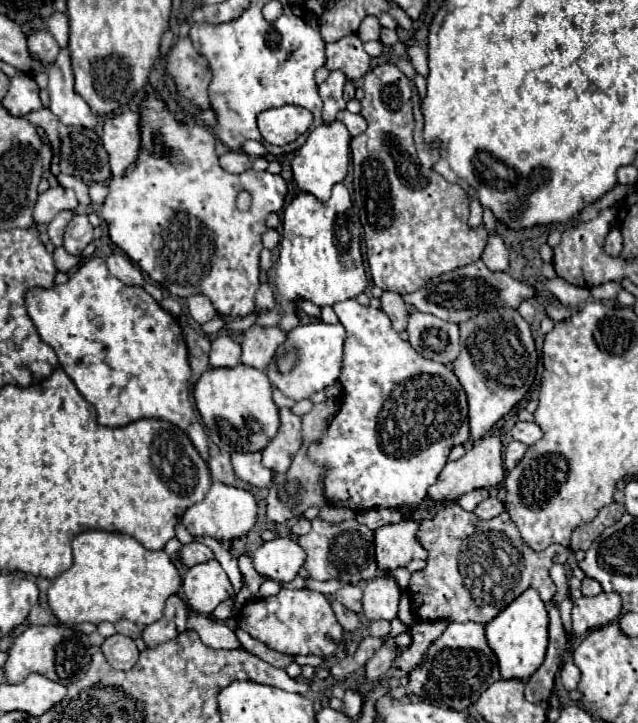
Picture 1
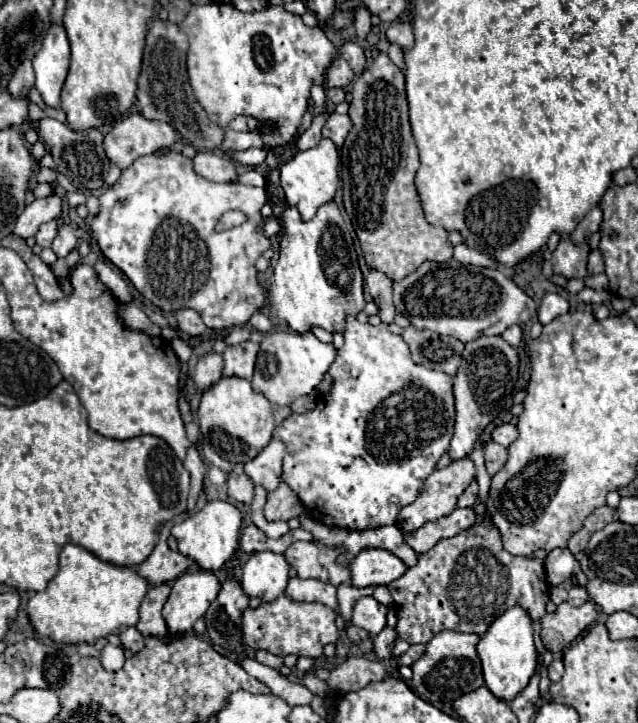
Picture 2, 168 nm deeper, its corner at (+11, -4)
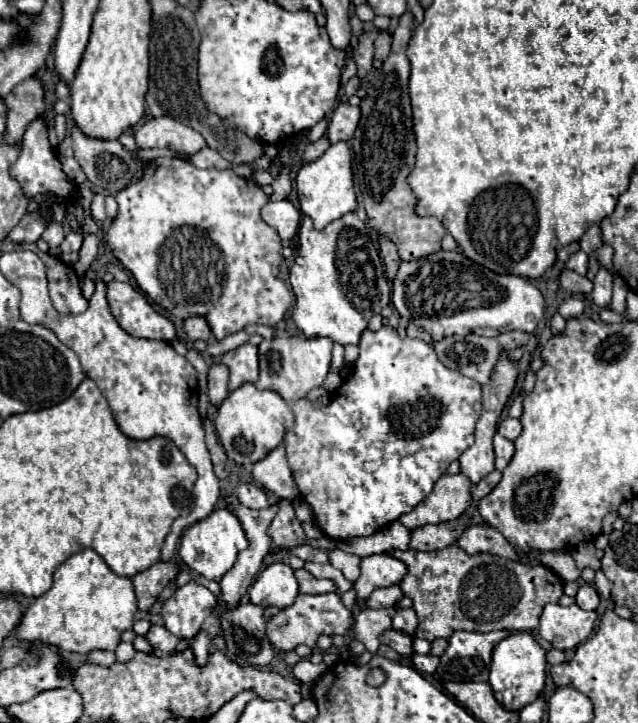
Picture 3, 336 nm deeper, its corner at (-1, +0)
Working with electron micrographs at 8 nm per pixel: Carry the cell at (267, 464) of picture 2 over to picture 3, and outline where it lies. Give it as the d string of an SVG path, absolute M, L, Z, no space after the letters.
M282 446L274 448L264 460L256 462L252 476L254 476L254 482L272 490L278 498L294 500L300 496L296 482L292 478L288 460L286 460L286 452Z

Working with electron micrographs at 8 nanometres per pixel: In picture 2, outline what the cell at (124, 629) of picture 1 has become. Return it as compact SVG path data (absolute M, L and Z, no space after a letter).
M126 628L120 634L120 640L122 640L122 646L128 648L128 650L132 650L134 654L144 648L144 636L136 628Z

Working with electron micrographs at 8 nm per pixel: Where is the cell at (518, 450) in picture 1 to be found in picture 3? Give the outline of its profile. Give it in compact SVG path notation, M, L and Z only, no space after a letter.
M496 434L494 436L494 454L496 454L496 470L504 470L508 466L508 462L514 456L514 442L506 440L504 436Z

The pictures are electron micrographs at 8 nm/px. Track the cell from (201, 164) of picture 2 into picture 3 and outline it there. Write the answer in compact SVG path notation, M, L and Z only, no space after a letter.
M204 146L200 152L196 152L190 162L196 166L196 168L204 168L204 170L226 170L226 168L232 168L232 164L228 160L224 160L216 150Z

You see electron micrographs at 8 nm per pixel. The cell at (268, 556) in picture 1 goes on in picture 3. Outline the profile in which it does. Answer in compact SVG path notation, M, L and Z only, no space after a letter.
M272 562L256 576L248 594L254 604L286 608L298 596L298 580L288 564Z

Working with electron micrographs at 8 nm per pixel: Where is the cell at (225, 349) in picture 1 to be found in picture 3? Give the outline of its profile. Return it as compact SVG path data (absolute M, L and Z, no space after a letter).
M222 362L212 364L208 370L208 396L210 402L216 406L228 396L228 376L230 370Z

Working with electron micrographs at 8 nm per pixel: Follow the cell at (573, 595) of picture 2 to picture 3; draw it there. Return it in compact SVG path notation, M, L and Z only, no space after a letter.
M584 584L576 594L576 604L584 610L596 610L598 602L600 602L600 598L598 598L598 592L592 584Z

